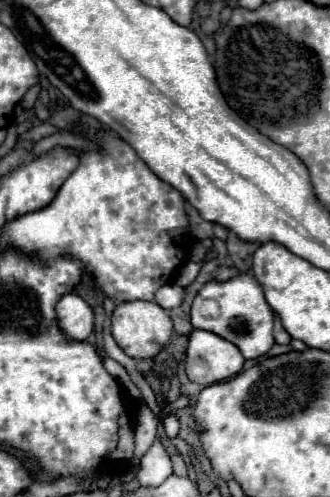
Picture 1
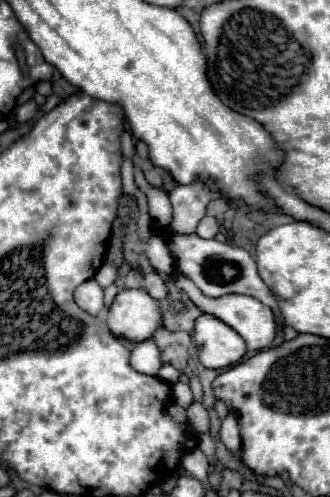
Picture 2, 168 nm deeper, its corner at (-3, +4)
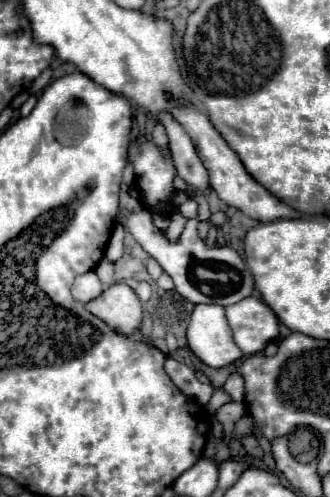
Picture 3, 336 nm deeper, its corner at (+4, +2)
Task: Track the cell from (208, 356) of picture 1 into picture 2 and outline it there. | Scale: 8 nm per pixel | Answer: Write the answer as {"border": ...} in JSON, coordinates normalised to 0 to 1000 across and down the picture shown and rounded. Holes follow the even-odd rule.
{"border":[[[609,632],[591,644],[585,684],[597,692],[603,728],[621,740],[694,740],[742,716],[742,688],[724,672],[639,632]]]}

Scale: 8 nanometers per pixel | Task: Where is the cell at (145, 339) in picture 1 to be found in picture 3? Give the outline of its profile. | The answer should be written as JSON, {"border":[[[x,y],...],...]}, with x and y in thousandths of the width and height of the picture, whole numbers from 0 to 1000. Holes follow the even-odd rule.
{"border":[[[345,571],[321,579],[291,604],[261,612],[261,624],[376,676],[418,668],[436,636],[424,600],[382,571]]]}

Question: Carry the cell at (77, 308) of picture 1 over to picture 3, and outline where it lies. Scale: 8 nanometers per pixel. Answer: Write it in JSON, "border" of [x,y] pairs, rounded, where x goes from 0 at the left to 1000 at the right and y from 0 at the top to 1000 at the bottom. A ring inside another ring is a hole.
{"border":[[[279,543],[224,563],[218,596],[224,596],[224,604],[236,604],[248,612],[267,612],[273,604],[291,604],[291,596],[303,596],[303,588],[309,588],[309,571]]]}

